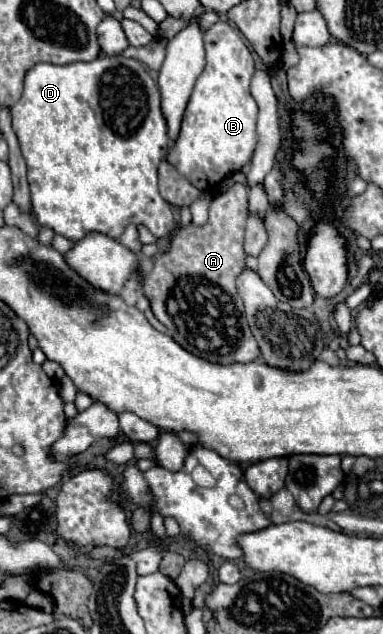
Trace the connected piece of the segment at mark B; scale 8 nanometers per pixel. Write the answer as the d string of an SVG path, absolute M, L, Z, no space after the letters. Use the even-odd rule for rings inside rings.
M219 21L205 31L205 49L207 65L193 87L179 137L167 155L167 161L203 191L213 189L227 175L241 171L251 161L257 143L257 103L249 93L255 65L243 35L234 25Z

